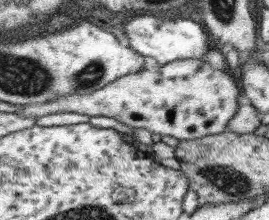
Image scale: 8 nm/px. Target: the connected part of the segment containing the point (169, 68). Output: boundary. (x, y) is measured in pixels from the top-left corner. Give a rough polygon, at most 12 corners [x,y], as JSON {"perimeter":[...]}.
{"perimeter":[[185,58],[24,105],[191,140],[225,131],[229,71]]}

